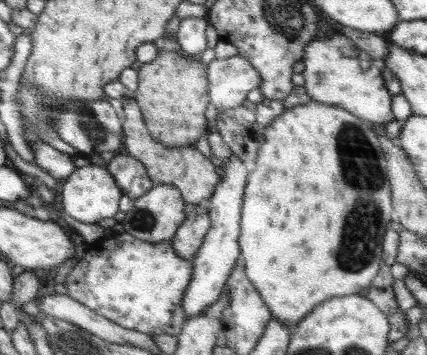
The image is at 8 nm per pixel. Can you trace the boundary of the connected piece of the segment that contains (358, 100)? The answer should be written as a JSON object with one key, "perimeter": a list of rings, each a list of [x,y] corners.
{"perimeter":[[[331,31],[322,38],[304,46],[301,73],[304,76],[304,89],[312,101],[330,106],[339,106],[350,114],[375,124],[391,124],[395,117],[391,111],[393,96],[386,90],[381,74],[381,61],[370,57],[366,52],[356,48],[356,57],[342,53],[342,47],[355,49],[354,43],[345,35]]]}

